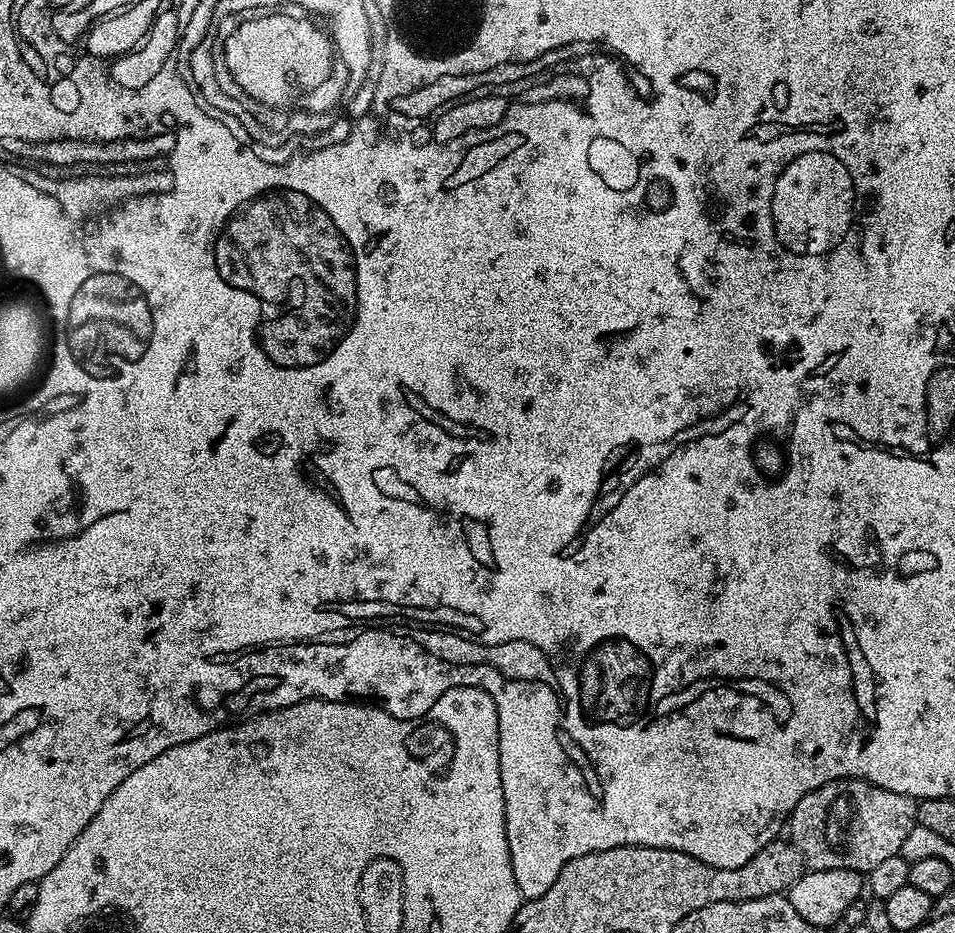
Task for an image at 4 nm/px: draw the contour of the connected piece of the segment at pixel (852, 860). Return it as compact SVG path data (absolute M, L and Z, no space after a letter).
M831 780L818 790L806 794L794 806L790 817L790 843L802 854L805 865L811 871L818 870L854 870L866 874L874 870L885 858L894 858L900 855L902 842L906 834L915 828L917 801L906 794L894 794L894 790L882 790L865 780Z

